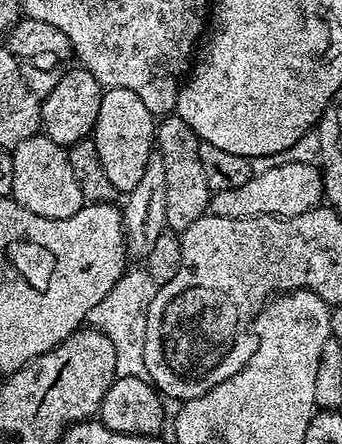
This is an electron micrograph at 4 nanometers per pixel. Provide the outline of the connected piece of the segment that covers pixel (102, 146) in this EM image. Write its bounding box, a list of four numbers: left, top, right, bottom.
[93,88,157,192]

